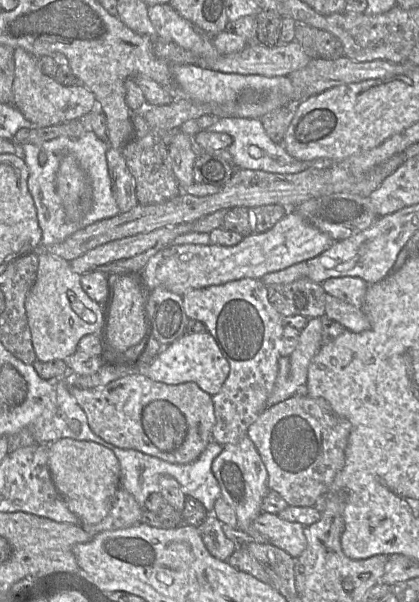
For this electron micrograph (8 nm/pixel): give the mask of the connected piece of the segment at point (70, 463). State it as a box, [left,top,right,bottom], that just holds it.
[48,438,120,524]

